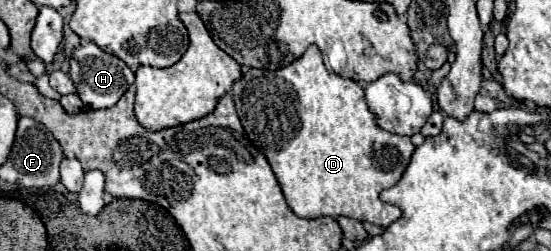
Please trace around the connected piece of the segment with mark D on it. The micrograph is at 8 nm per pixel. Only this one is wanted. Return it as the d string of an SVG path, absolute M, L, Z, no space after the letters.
M310 45L306 53L288 67L276 71L246 69L234 85L232 97L246 135L268 159L290 209L298 217L314 219L328 215L336 219L344 215L356 221L370 221L380 227L388 227L402 217L398 207L382 203L378 195L382 189L396 185L406 171L414 153L410 137L380 129L366 105L364 89L356 81L328 71L316 45Z

